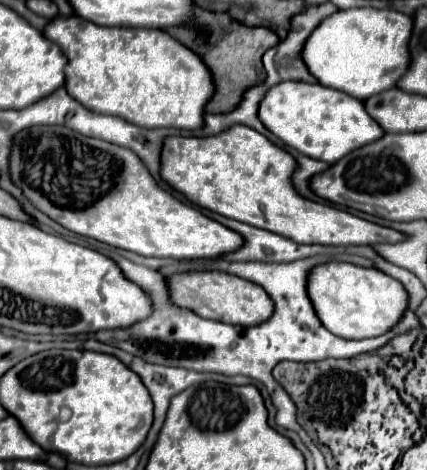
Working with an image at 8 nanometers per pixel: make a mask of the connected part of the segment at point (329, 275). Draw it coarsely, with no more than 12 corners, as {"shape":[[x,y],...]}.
{"shape":[[344,261],[316,265],[308,297],[344,339],[386,333],[408,307],[400,281]]}

